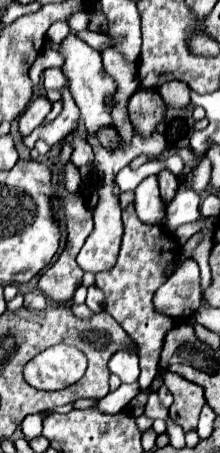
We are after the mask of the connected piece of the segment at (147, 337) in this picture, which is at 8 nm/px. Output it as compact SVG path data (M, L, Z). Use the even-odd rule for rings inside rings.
M128 204L122 210L122 222L124 222L124 238L118 262L112 270L96 274L96 286L106 296L104 310L124 328L124 332L134 340L134 346L140 356L140 390L148 390L152 380L158 372L158 358L162 352L164 336L174 326L174 320L170 316L162 316L152 306L152 296L160 284L164 284L164 270L170 260L176 258L176 244L170 236L166 236L160 226L156 224L144 224L138 220L134 205Z

